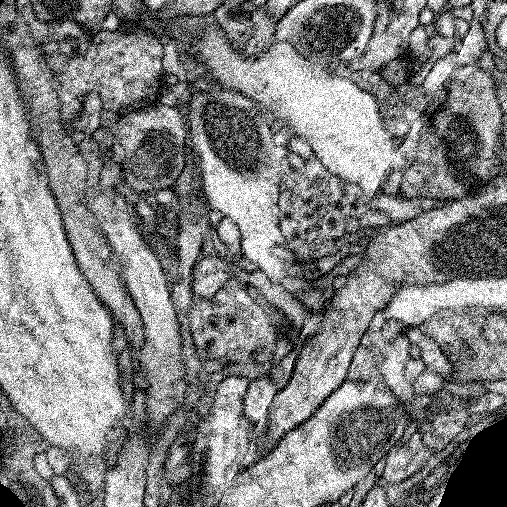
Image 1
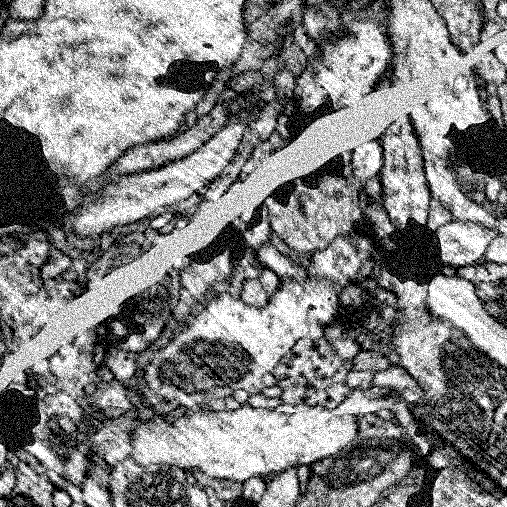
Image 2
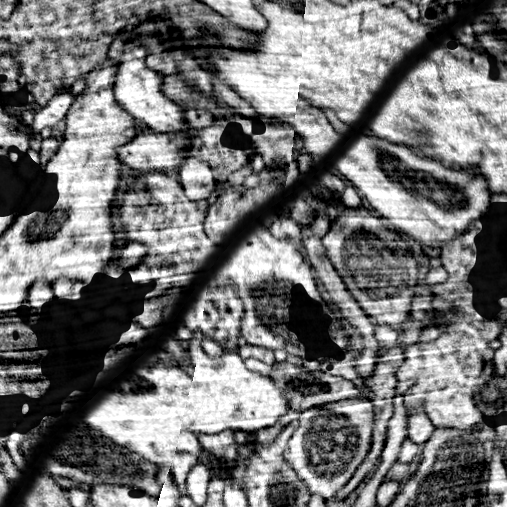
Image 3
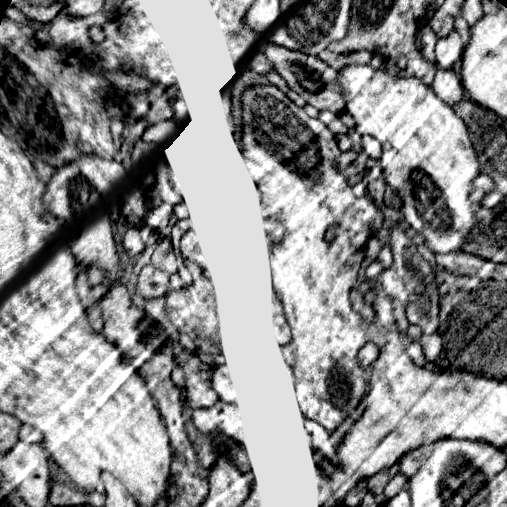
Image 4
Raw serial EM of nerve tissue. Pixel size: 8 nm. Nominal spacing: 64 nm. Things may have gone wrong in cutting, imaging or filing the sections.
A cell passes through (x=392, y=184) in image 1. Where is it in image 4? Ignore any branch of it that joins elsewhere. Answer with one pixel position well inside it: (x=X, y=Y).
(x=423, y=307)

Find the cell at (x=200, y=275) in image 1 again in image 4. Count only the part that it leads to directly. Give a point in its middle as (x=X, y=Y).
(x=151, y=282)

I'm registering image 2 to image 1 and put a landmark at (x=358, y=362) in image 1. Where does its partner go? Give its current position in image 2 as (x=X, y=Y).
(x=433, y=219)

